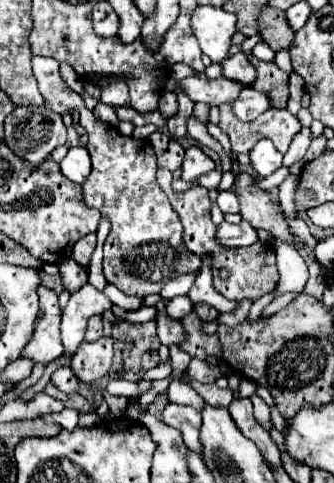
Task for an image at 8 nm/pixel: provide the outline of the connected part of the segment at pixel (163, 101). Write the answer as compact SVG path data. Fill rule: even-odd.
M164 93L162 97L160 97L160 107L158 107L158 111L168 119L168 117L172 117L176 111L178 111L178 101L176 101L176 97L172 95L172 93Z

